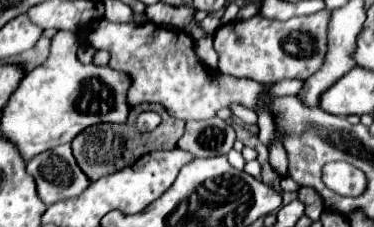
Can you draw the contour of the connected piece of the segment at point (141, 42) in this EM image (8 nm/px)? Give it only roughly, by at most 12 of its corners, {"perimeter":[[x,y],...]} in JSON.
{"perimeter":[[155,23],[89,25],[89,45],[129,73],[129,103],[183,121],[267,85],[211,71],[193,39]]}

